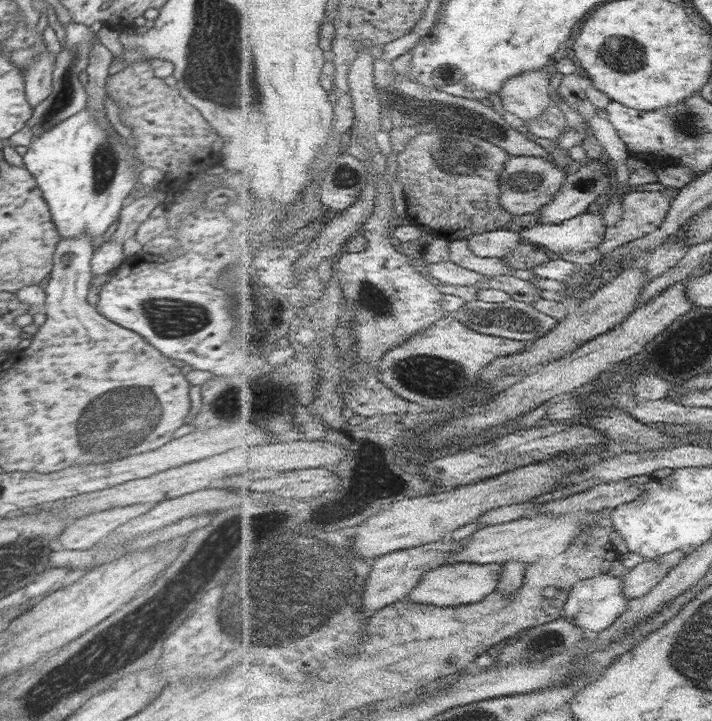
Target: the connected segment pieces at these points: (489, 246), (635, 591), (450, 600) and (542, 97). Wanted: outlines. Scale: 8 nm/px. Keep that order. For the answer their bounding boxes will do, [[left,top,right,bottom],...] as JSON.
[[467,228,526,258],[623,551,684,600],[410,562,504,607],[500,69,554,121]]

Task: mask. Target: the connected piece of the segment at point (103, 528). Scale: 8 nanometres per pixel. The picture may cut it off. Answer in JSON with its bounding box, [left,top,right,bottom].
[58,505,143,550]

